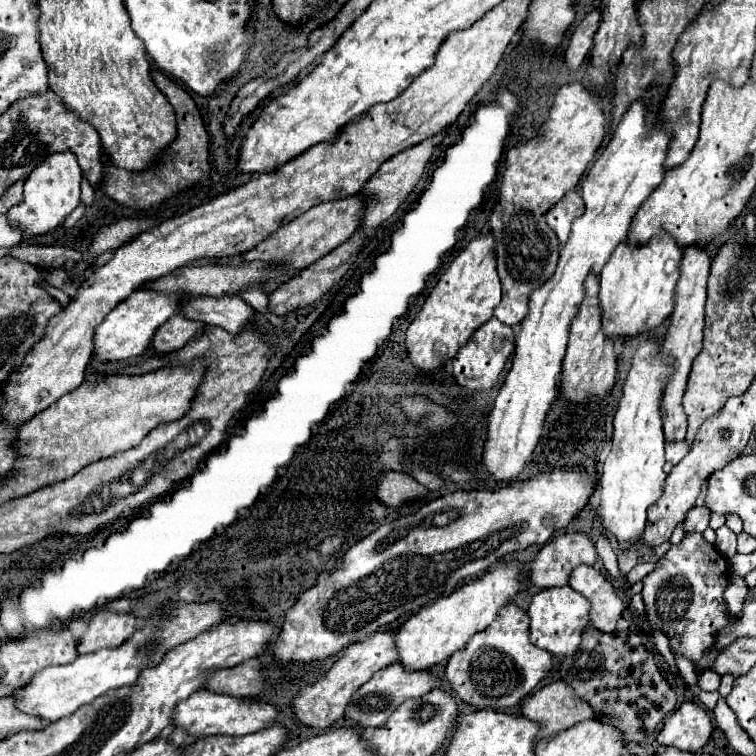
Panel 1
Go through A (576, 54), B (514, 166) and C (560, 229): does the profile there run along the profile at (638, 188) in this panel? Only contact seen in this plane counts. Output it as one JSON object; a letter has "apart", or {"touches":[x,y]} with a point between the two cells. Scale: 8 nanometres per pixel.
{"A":"apart","B":{"touches":[539,287]},"C":{"touches":[577,217]}}

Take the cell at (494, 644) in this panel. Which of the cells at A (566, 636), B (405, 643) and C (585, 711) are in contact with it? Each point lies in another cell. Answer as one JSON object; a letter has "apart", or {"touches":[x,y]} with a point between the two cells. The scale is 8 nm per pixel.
{"A":{"touches":[529,637]},"B":{"touches":[479,631]},"C":{"touches":[526,696]}}

